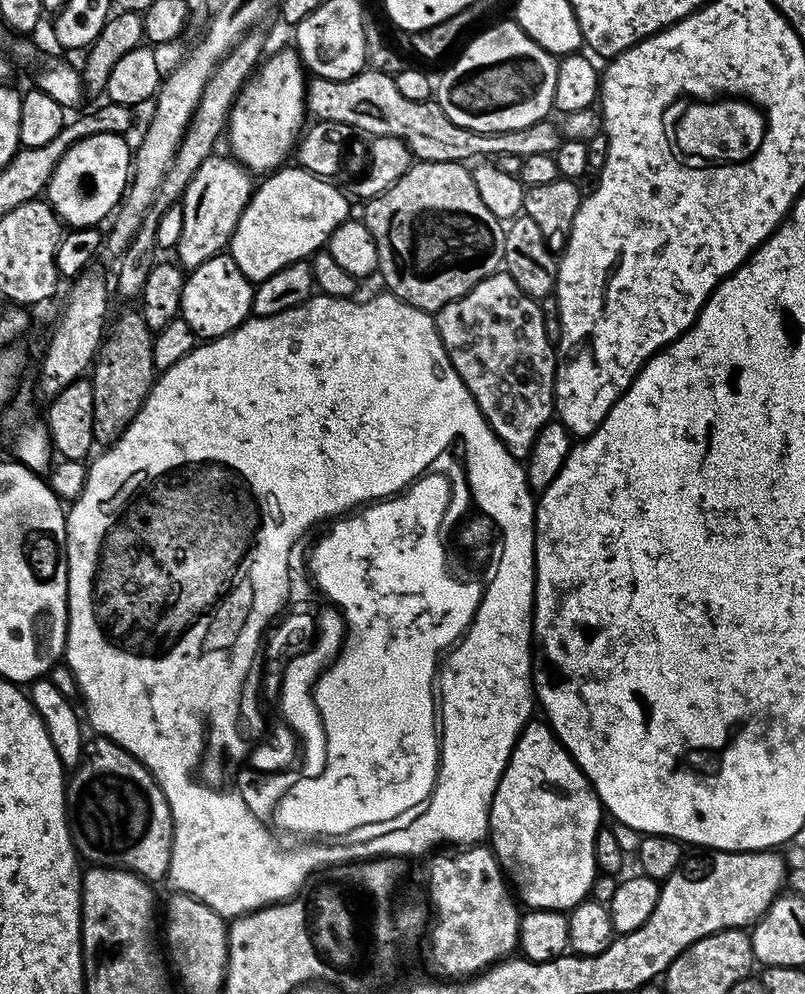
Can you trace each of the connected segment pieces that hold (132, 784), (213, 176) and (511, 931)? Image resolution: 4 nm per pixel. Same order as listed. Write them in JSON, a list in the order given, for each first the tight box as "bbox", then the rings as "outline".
[{"bbox":[66,735,174,882],"outline":[[[102,735],[92,739],[85,743],[80,765],[71,773],[66,784],[68,831],[72,833],[72,843],[83,855],[85,852],[92,862],[99,862],[103,867],[122,868],[149,882],[163,881],[168,875],[174,835],[172,811],[164,792],[152,776],[152,771],[121,744],[115,744]]]},{"bbox":[174,154,254,270],"outline":[[[213,154],[202,162],[182,197],[184,234],[174,252],[180,255],[178,263],[185,270],[202,266],[202,262],[221,255],[231,245],[238,218],[242,218],[242,210],[246,210],[254,191],[253,173],[231,155],[220,155]]]},{"bbox":[428,846,522,978],"outline":[[[468,846],[457,852],[460,852],[457,856],[438,857],[428,868],[428,896],[432,899],[430,908],[434,913],[430,924],[432,941],[428,944],[428,960],[440,978],[471,978],[511,957],[517,951],[520,939],[522,912],[516,909],[517,901],[510,891],[509,881],[496,853],[488,846]]]}]

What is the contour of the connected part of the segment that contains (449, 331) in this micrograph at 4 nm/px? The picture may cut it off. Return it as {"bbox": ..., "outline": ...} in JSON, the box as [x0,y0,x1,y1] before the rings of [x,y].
{"bbox":[434,270,558,462],"outline":[[[501,270],[495,272],[493,276],[487,276],[482,282],[478,282],[478,286],[470,289],[462,299],[450,302],[444,308],[441,308],[439,312],[435,313],[434,316],[436,329],[440,332],[442,342],[446,346],[452,368],[458,370],[458,378],[462,378],[466,390],[470,390],[474,402],[480,407],[480,413],[487,418],[489,426],[494,430],[494,434],[510,450],[510,454],[514,459],[521,462],[527,461],[529,454],[532,453],[532,447],[538,438],[538,434],[546,427],[548,421],[553,419],[556,407],[556,361],[558,359],[558,352],[554,347],[553,340],[546,338],[546,322],[544,321],[540,305],[541,301],[535,296],[527,296],[522,290],[522,286],[518,286],[518,282],[514,282],[514,278],[510,278],[507,270]]]}

